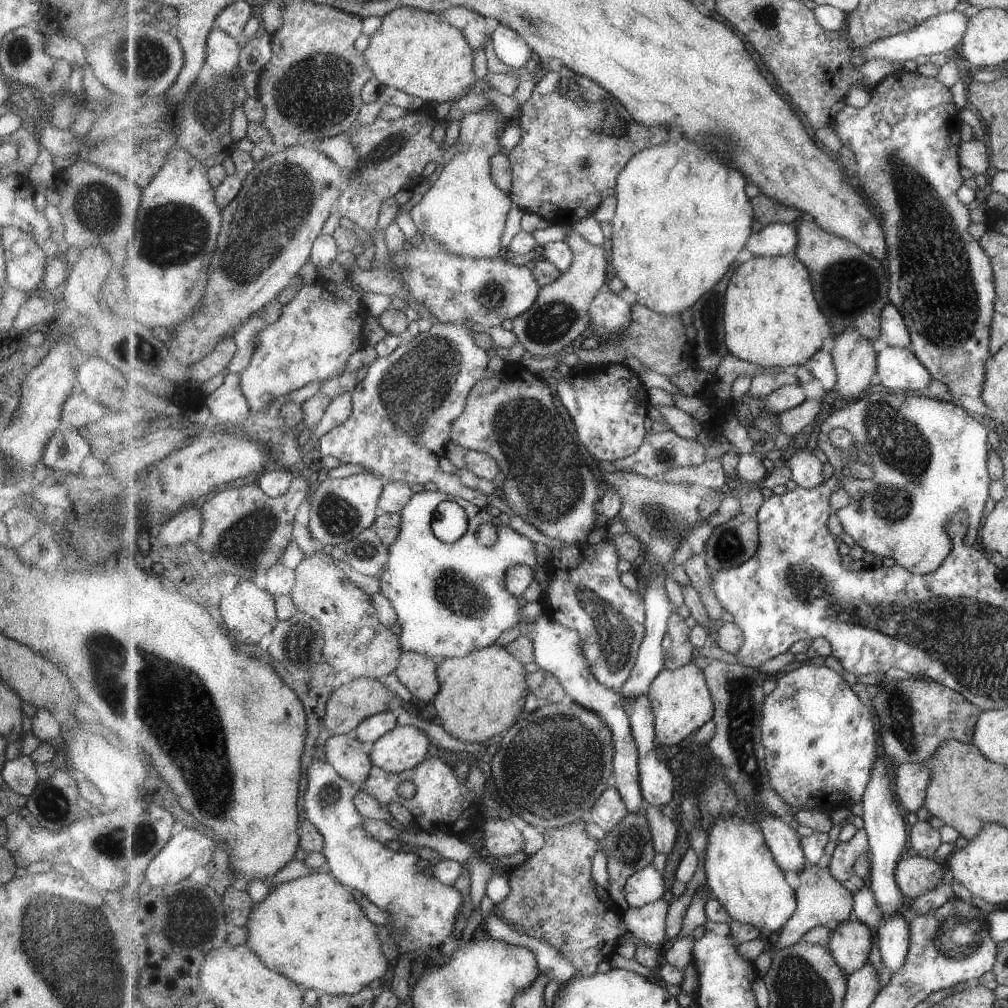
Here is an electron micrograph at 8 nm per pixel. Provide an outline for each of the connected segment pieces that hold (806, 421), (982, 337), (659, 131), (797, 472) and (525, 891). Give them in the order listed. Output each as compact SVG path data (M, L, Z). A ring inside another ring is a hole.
M820 397L817 400L807 400L799 407L784 411L777 416L779 431L782 431L787 437L795 437L803 428L809 427L817 420L825 404L825 398Z
M903 70L898 71L895 75L885 78L881 83L874 86L873 90L871 90L870 101L864 108L859 109L849 105L845 106L833 122L833 130L836 131L842 145L855 153L861 188L867 194L867 198L871 200L871 206L879 208L885 214L881 218L883 218L883 230L887 230L887 244L889 244L887 270L890 276L890 300L892 304L895 304L902 311L907 327L910 329L913 340L911 350L927 370L929 370L934 380L941 381L951 391L959 395L979 398L982 397L986 381L988 380L986 365L992 356L990 343L994 315L996 314L995 306L998 290L994 282L994 267L991 258L981 247L980 242L969 234L971 212L959 200L959 196L957 196L957 190L963 186L963 180L965 179L965 176L961 173L962 164L958 156L958 151L962 144L960 127L964 122L959 116L961 111L957 110L949 89L937 78L926 78L918 74L917 71L914 73L904 72Z
M562 66L559 72L549 71L543 79L536 85L532 93L532 97L522 106L521 116L519 117L519 124L521 128L522 138L520 142L508 149L508 156L511 159L514 174L512 177L511 199L514 204L517 204L524 212L539 214L543 216L546 221L556 225L559 222L564 224L571 224L587 218L598 210L598 207L607 198L616 197L616 190L618 186L619 174L628 166L629 162L643 150L653 146L663 146L663 142L669 142L669 130L663 125L649 127L645 124L637 122L631 117L626 107L614 95L610 95L607 90L604 90L598 83L595 83L589 78L576 74L573 70Z
M799 450L791 456L787 465L792 471L792 480L802 488L815 489L822 486L823 482L826 482L821 460L809 450Z
M586 818L562 827L561 829L541 830L545 845L535 854L528 856L525 862L507 872L507 880L511 892L493 912L499 914L505 922L517 922L527 928L531 936L544 939L575 967L575 977L592 976L597 973L597 966L603 961L611 961L617 953L619 940L629 932L622 913L612 903L603 901L597 894L597 884L593 882L591 864L593 856L598 851L598 841L587 835L585 830Z

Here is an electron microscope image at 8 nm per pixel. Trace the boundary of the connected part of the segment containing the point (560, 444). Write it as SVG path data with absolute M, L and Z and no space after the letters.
M519 362L506 364L499 374L487 376L474 387L474 390L471 390L466 410L461 418L459 418L459 421L455 422L454 428L452 429L452 441L457 442L461 447L468 449L468 451L475 450L485 452L493 456L494 460L497 460L502 473L506 476L502 487L503 491L500 495L508 504L508 507L528 524L533 525L543 535L551 539L564 541L570 546L581 546L581 544L587 542L587 537L591 534L591 531L593 531L593 526L595 526L596 522L601 522L601 517L596 510L596 506L599 505L599 490L597 490L597 478L595 478L595 474L593 474L593 470L591 470L591 458L589 458L587 454L586 456L581 456L581 448L575 446L577 442L573 442L573 436L569 434L565 420L561 418L561 414L559 414L557 408L555 408L555 398L553 398L553 392L551 392L547 381L539 375L530 374L529 370Z

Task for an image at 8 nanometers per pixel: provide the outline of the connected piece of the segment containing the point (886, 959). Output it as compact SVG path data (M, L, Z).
M903 913L887 917L877 933L880 955L889 972L896 973L905 965L911 947L912 931Z

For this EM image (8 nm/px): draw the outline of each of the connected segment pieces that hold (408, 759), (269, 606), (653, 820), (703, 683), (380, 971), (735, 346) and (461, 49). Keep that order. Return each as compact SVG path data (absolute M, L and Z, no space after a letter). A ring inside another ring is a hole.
M397 726L368 749L374 766L400 774L422 764L427 752L432 752L434 747L423 730L415 726Z
M252 581L243 582L235 588L233 594L225 596L221 599L221 614L227 622L227 628L229 628L229 634L231 638L235 638L237 642L245 642L245 644L251 644L251 647L255 647L254 644L259 643L259 640L265 636L265 634L273 633L275 626L278 626L280 622L277 620L277 608L275 608L275 595L271 594L269 590L261 590L259 586L255 586Z
M645 802L645 810L652 829L652 838L657 855L669 855L677 842L676 820L663 814L661 808Z
M693 663L676 670L665 668L651 684L648 696L655 716L657 743L663 746L677 746L695 734L703 724L714 721L715 704L705 672Z
M326 865L318 874L312 873L269 891L266 899L254 906L246 928L249 930L247 944L267 967L315 992L334 996L355 995L366 989L373 980L379 981L389 970L383 946L377 940L376 926L355 902L352 889L339 883Z
M795 253L779 257L748 256L737 264L728 283L724 328L728 350L734 356L765 369L777 368L784 371L793 371L798 366L808 365L815 354L831 345L835 334L830 319L815 295L810 271L796 258Z
M402 7L393 10L382 18L379 32L370 37L370 43L364 50L367 65L374 72L381 88L393 87L423 101L430 108L435 103L445 103L462 96L478 82L473 74L475 68L475 50L463 32L452 26L443 16L414 7Z

